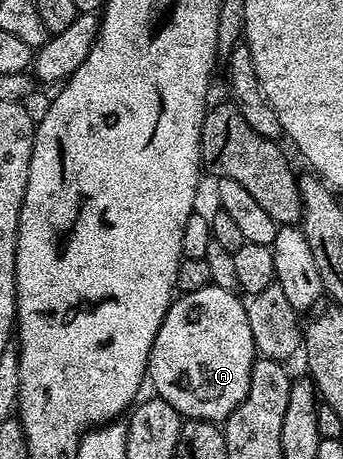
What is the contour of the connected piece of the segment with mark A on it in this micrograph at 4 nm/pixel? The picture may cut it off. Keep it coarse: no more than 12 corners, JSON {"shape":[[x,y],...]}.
{"shape":[[172,299],[147,363],[186,419],[226,421],[257,351],[247,305]]}

